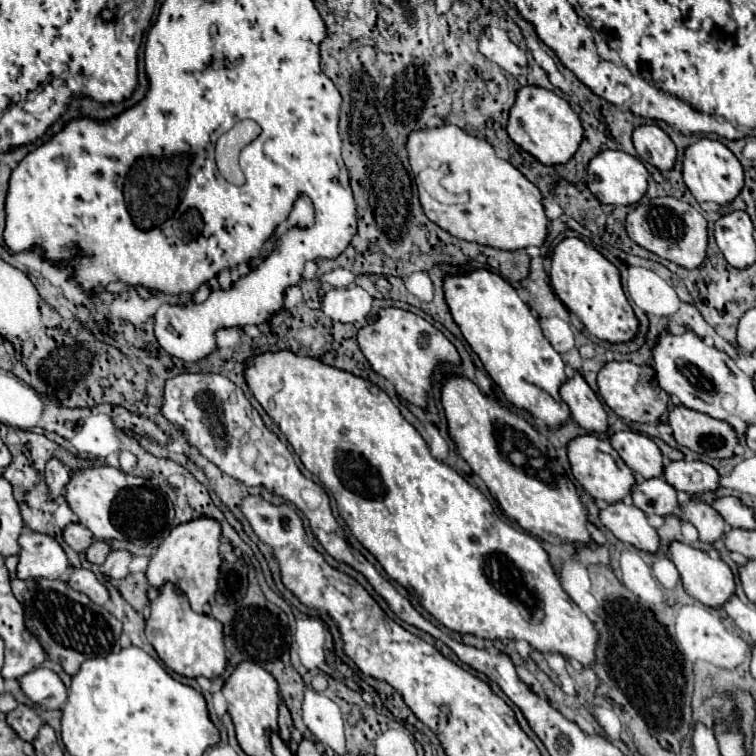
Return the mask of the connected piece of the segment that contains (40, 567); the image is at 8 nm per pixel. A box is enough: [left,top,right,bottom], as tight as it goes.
[16,529,68,579]

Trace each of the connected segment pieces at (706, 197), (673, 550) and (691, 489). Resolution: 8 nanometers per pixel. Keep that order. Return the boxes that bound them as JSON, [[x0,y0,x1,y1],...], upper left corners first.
[[682,137,744,205],[668,541,734,607],[662,461,718,497]]

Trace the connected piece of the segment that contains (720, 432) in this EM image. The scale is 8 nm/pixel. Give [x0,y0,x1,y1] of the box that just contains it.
[668,405,738,459]

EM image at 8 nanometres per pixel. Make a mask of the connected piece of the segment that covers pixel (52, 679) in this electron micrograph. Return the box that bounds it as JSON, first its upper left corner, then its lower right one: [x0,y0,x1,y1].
[20,667,68,709]

